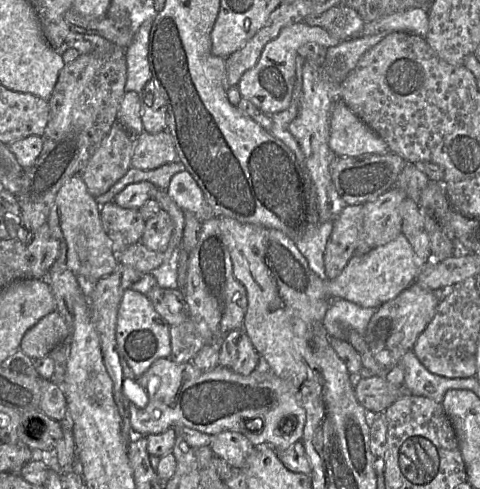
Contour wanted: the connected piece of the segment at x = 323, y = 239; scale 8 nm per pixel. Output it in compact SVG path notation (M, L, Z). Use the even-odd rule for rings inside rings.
M319 220L315 228L294 241L297 249L306 258L311 270L322 279L327 279L323 256L333 223L334 220Z

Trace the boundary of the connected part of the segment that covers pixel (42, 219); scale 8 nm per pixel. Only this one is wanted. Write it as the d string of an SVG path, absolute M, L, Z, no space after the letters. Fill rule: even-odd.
M117 48L110 57L91 53L80 55L60 71L58 81L49 99L49 121L42 135L43 148L33 166L24 168L22 188L17 201L25 226L36 232L47 222L51 207L62 185L72 176L80 174L90 158L106 138L110 128L118 122L118 111L125 94L127 79L126 48Z

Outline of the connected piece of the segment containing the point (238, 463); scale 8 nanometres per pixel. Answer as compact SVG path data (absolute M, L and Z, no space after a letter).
M223 431L211 437L210 448L234 470L242 471L255 446L241 433Z

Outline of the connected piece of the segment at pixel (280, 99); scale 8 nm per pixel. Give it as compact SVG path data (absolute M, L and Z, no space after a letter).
M304 22L294 23L281 29L276 38L263 48L256 64L246 71L238 83L242 98L252 102L261 113L273 115L284 111L290 105L295 82L295 58L298 49L308 42L326 48L340 44L344 39L333 37L327 30L310 26Z

